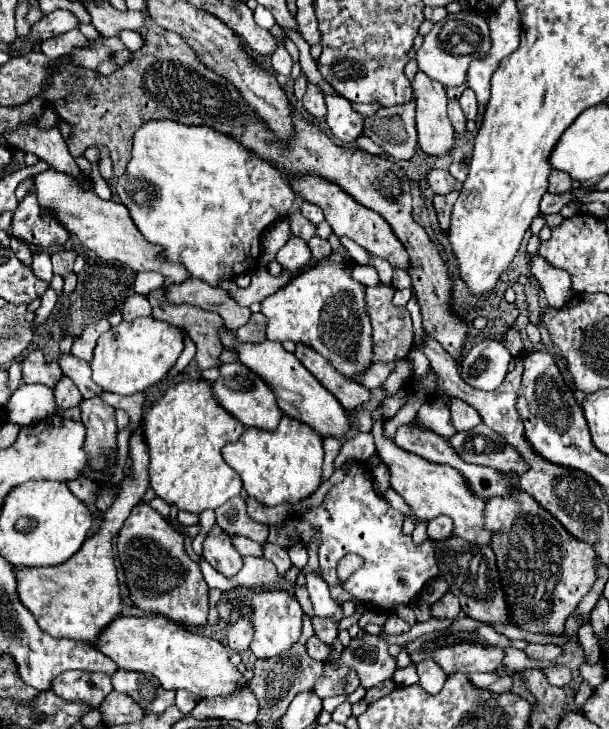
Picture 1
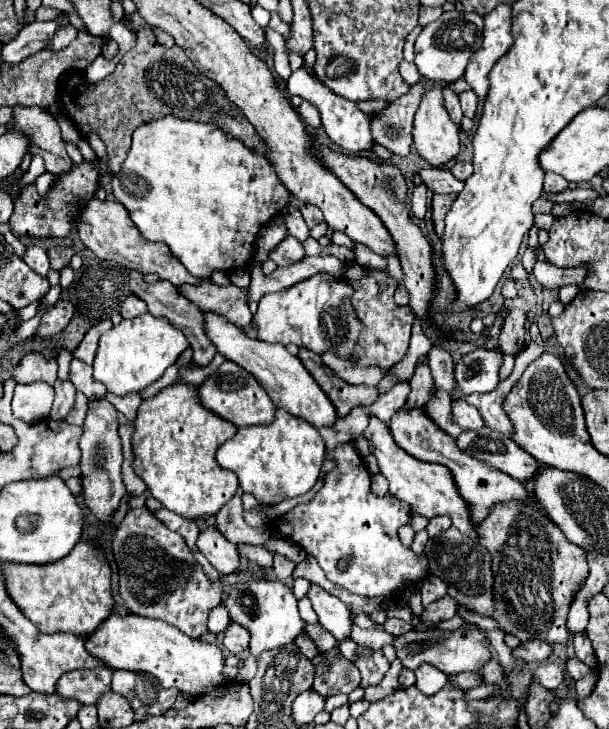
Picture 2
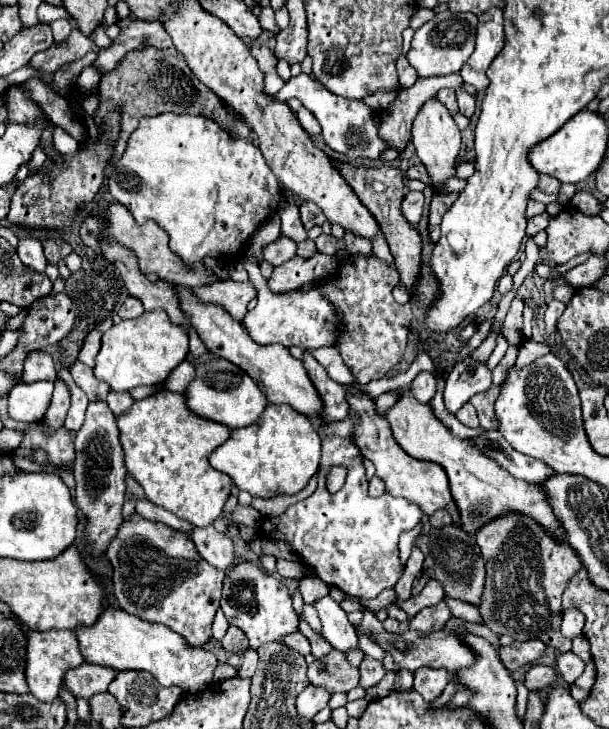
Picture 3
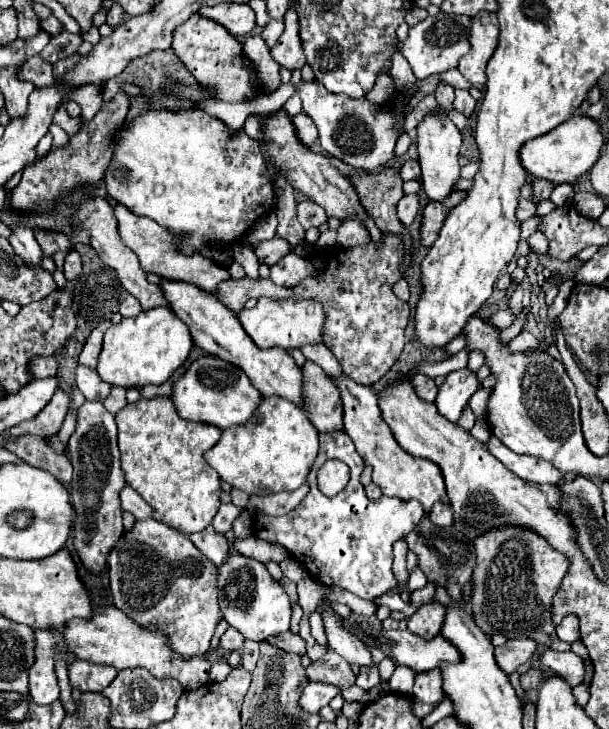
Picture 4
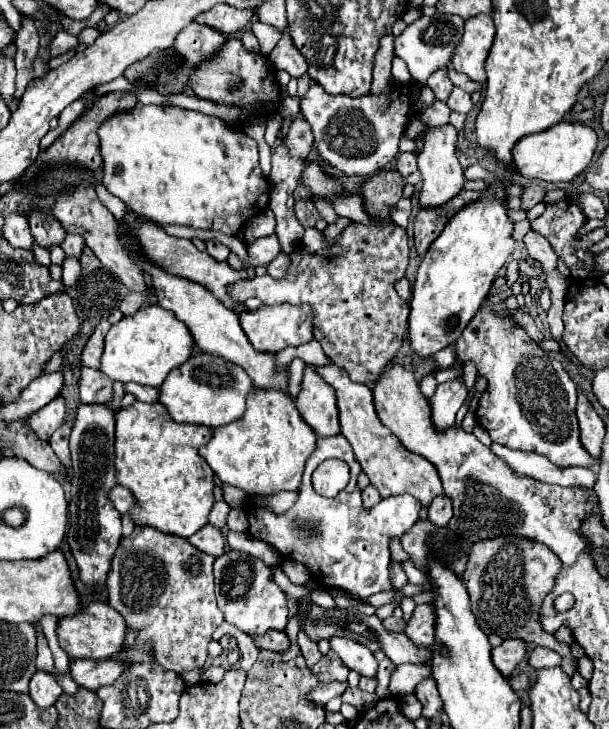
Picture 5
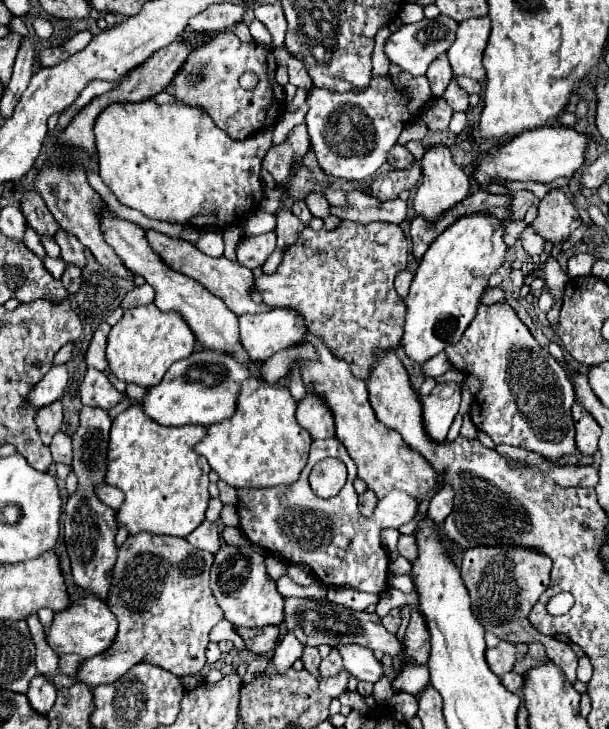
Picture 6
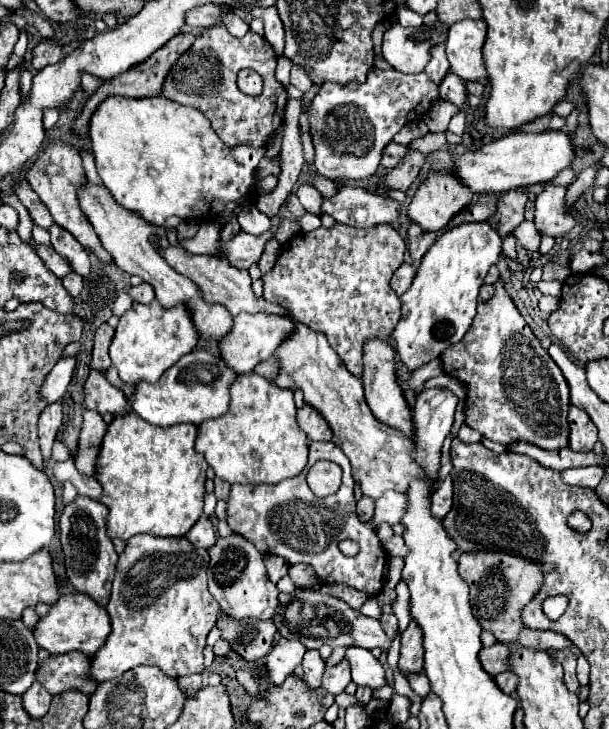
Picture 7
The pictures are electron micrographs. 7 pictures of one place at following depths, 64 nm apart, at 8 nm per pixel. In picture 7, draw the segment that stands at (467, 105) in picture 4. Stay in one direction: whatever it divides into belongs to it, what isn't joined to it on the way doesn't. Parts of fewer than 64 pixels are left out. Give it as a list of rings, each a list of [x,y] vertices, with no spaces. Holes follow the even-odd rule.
[[[452,72],[440,84],[440,98],[450,100],[458,108],[462,108],[464,102],[466,102],[466,88],[464,88],[462,80],[458,76],[454,76]]]

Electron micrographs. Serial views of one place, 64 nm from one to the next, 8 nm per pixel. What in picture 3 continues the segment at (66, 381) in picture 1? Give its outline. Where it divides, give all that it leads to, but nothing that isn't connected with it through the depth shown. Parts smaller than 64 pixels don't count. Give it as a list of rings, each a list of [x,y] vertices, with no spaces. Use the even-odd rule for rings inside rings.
[[[56,380],[54,382],[54,396],[52,396],[50,408],[48,408],[46,416],[44,416],[44,422],[50,428],[62,426],[68,408],[70,408],[70,390],[68,390],[68,386],[62,380]]]

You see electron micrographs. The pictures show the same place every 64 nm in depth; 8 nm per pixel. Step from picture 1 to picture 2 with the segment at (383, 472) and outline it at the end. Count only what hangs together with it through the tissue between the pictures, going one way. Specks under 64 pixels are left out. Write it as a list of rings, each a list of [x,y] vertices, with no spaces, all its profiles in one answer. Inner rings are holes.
[[[378,472],[372,476],[372,492],[378,496],[386,496],[388,494],[388,480]]]

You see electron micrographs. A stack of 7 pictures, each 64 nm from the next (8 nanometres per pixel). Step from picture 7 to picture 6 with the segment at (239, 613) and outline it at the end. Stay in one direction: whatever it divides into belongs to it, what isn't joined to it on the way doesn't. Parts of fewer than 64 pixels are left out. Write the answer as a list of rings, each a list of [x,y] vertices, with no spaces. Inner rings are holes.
[[[222,544],[214,556],[210,586],[218,606],[224,610],[224,618],[234,626],[260,630],[264,626],[280,626],[284,622],[284,596],[276,590],[276,582],[266,572],[264,558],[250,548]]]

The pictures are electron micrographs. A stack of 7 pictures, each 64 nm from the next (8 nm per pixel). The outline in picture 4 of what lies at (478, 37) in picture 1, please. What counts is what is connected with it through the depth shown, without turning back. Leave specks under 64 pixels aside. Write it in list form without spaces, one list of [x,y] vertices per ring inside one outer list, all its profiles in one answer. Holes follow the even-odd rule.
[[[440,12],[438,16],[428,16],[424,22],[410,28],[408,38],[402,42],[402,56],[410,62],[414,76],[418,80],[424,80],[432,74],[442,74],[446,70],[452,70],[458,66],[460,58],[470,52],[470,28],[472,18],[462,14],[446,14]]]

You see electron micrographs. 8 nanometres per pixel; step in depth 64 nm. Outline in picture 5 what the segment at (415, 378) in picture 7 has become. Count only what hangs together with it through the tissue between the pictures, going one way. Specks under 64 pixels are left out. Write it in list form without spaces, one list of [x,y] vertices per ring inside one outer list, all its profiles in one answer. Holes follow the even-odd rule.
[[[454,344],[446,346],[444,350],[440,350],[434,356],[434,360],[436,360],[436,366],[440,366],[440,368],[448,368],[450,364],[454,364],[454,360],[456,360],[456,348],[454,348]]]

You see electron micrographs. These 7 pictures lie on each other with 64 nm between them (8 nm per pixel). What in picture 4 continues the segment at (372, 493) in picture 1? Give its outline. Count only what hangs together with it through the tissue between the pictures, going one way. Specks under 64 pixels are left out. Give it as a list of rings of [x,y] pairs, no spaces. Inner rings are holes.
[[[344,432],[320,434],[320,452],[314,468],[310,470],[308,496],[286,516],[266,516],[258,514],[254,524],[256,532],[262,530],[262,540],[276,542],[284,546],[296,560],[300,560],[312,578],[326,586],[340,586],[364,600],[374,600],[380,594],[396,586],[396,576],[392,572],[392,546],[398,538],[406,536],[424,516],[422,504],[416,500],[388,498],[370,500],[360,484],[362,458],[358,456],[354,442]],[[328,460],[342,460],[350,468],[348,486],[336,496],[328,498],[320,492],[316,476],[318,470]]]

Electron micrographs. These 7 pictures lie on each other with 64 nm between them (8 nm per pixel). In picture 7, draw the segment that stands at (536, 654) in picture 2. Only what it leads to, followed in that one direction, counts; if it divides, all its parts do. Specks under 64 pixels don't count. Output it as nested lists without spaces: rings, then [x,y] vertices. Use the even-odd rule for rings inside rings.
[[[496,642],[490,648],[482,648],[480,652],[482,666],[486,668],[488,674],[494,674],[494,676],[502,674],[508,668],[508,658],[510,658],[510,646],[502,642]]]

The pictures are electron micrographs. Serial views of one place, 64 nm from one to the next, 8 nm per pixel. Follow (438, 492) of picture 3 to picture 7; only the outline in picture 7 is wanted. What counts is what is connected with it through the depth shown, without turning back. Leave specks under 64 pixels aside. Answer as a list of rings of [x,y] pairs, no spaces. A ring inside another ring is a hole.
[[[296,322],[294,336],[290,336],[290,340],[278,348],[276,356],[280,358],[280,376],[274,380],[274,384],[292,390],[300,388],[304,392],[304,400],[326,416],[326,422],[334,432],[332,442],[338,444],[350,458],[354,480],[360,482],[364,496],[376,500],[386,490],[406,492],[414,478],[428,480],[426,474],[414,474],[424,472],[412,458],[414,444],[410,444],[410,440],[396,428],[390,428],[374,418],[364,398],[362,380],[348,372],[344,362],[330,348],[326,336]]]

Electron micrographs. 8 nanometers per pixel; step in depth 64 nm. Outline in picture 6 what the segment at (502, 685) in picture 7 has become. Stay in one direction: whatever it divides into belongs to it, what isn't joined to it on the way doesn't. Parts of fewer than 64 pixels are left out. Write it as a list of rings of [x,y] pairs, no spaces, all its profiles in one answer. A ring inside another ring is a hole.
[[[508,672],[506,676],[502,676],[502,684],[510,690],[510,692],[520,692],[524,686],[524,676],[516,674],[516,672]]]

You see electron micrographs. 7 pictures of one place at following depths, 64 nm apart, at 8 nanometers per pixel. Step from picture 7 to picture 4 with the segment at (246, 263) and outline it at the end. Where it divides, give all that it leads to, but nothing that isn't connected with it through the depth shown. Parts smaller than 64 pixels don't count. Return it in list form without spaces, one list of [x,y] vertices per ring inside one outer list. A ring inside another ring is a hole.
[[[276,236],[274,240],[268,240],[264,244],[258,244],[258,248],[254,250],[258,260],[272,266],[278,260],[282,260],[286,254],[290,254],[290,244],[286,240],[282,240],[280,236]]]

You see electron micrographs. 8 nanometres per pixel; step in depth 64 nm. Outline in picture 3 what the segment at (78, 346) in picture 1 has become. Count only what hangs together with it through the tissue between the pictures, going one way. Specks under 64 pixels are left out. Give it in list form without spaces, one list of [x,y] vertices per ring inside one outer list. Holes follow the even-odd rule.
[[[104,320],[102,324],[98,324],[98,326],[86,336],[84,346],[82,346],[80,354],[78,354],[78,360],[80,360],[80,362],[84,362],[86,366],[94,366],[94,358],[96,358],[96,354],[98,354],[98,350],[100,350],[100,336],[102,336],[102,332],[104,332],[106,328],[110,328],[110,326],[112,326],[112,320]]]

